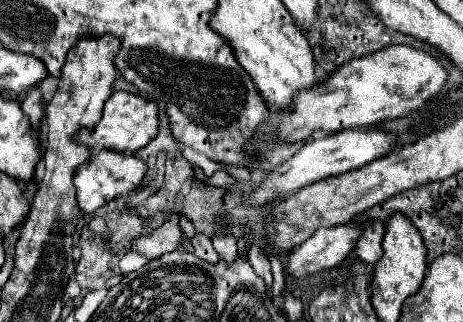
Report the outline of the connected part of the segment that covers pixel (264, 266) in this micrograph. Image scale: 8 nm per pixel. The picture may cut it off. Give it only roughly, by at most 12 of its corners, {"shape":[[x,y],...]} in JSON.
{"shape":[[252,245],[248,259],[256,273],[272,285],[270,261],[258,245]]}

